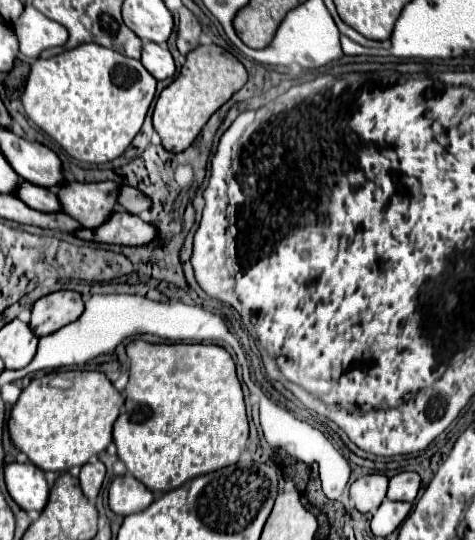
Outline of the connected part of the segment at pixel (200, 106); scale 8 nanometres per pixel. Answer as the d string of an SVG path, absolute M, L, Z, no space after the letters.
M199 45L187 55L179 77L161 91L153 109L153 127L161 137L161 145L171 153L185 151L199 135L209 117L231 99L247 81L243 63L219 45Z

